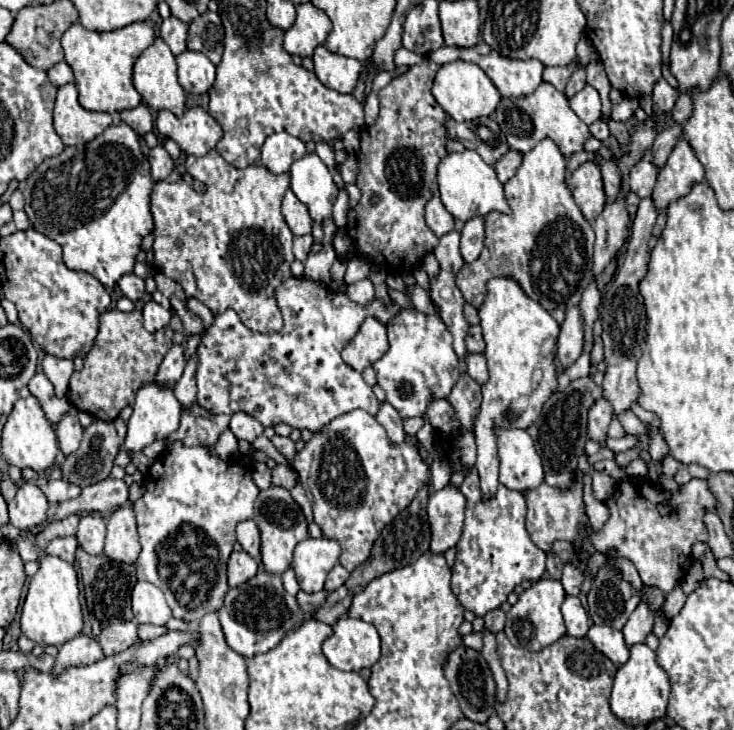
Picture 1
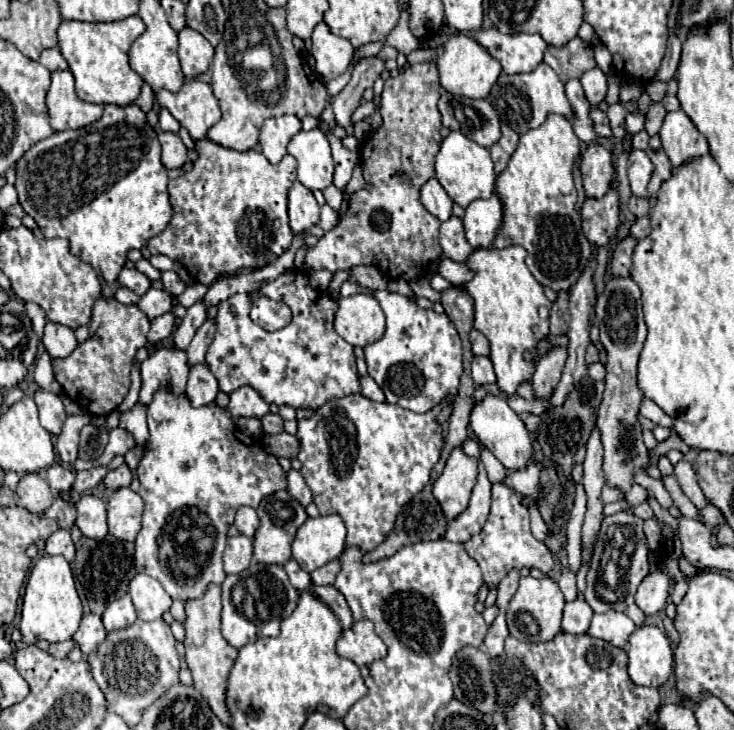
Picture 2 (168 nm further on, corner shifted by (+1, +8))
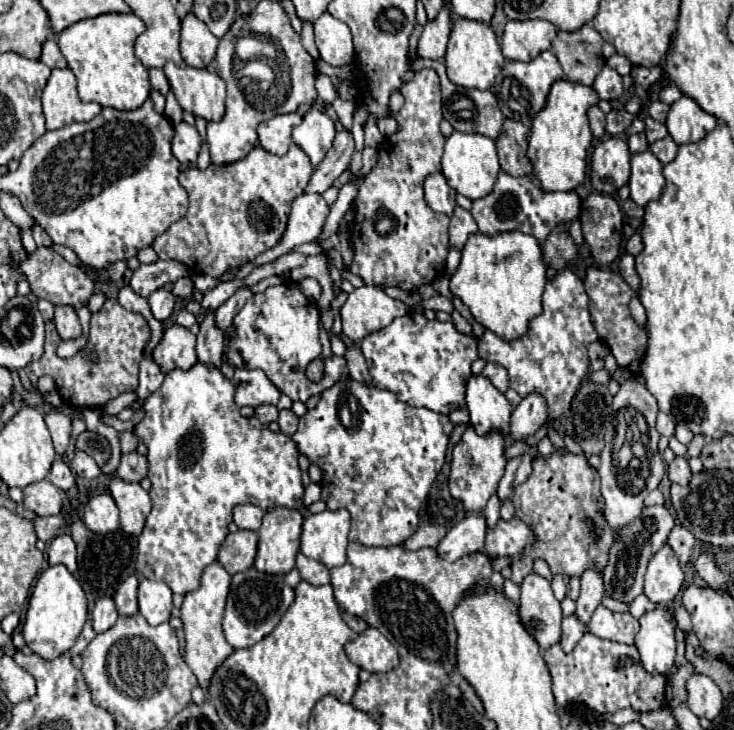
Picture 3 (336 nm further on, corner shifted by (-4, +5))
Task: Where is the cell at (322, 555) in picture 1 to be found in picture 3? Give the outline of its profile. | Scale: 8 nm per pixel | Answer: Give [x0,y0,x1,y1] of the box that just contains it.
[301,510,351,568]

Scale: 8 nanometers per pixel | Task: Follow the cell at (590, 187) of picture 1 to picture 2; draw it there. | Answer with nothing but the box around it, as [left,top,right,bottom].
[580,143,616,199]

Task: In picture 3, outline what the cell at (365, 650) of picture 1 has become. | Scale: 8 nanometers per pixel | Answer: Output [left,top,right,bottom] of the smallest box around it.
[345,628,399,672]

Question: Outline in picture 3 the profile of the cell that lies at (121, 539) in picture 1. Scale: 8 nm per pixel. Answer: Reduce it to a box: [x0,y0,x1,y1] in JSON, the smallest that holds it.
[109,476,151,534]

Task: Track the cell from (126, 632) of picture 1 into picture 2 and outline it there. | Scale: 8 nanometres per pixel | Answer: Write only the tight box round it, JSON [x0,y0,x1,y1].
[102,595,136,633]

